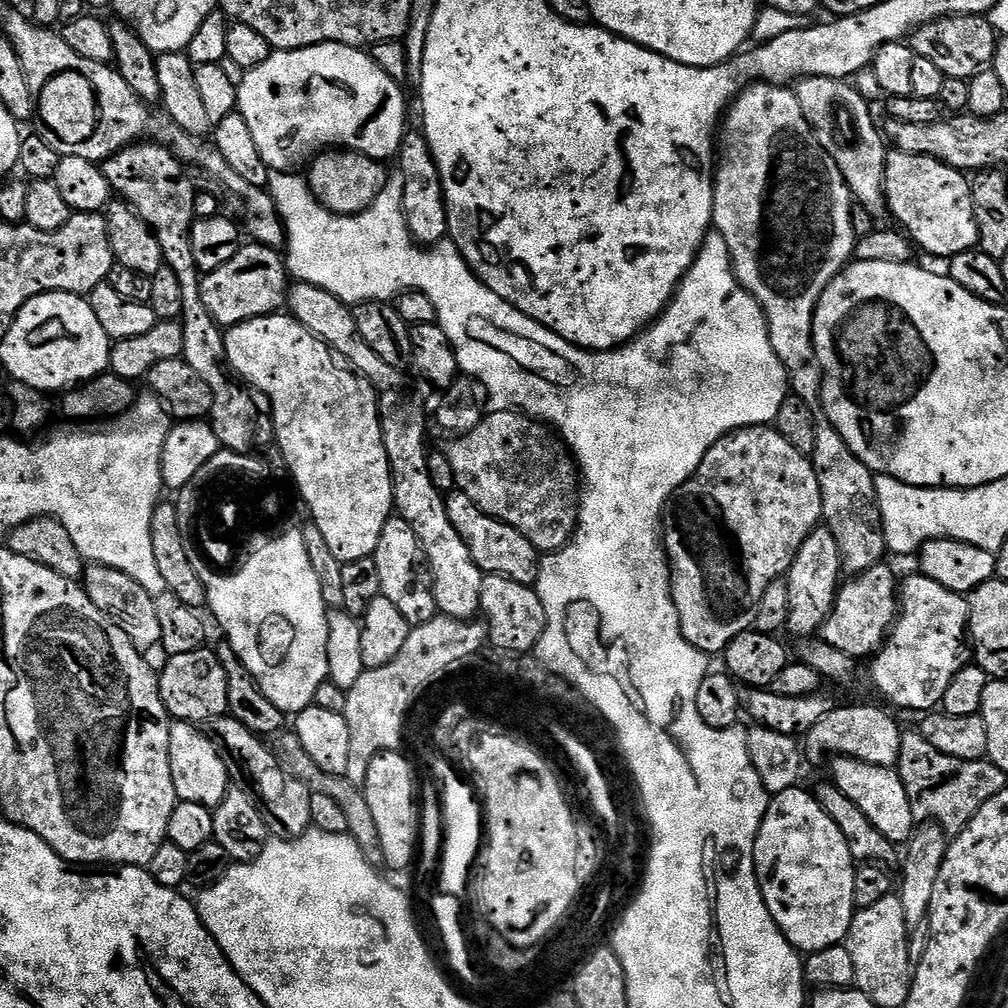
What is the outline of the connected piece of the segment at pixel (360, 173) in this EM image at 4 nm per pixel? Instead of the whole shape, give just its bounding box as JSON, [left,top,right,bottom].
[306,150,390,216]

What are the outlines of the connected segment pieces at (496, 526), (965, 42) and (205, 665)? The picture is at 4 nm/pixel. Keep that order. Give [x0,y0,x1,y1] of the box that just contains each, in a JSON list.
[[445,490,542,585],[910,15,997,81],[158,646,228,726]]

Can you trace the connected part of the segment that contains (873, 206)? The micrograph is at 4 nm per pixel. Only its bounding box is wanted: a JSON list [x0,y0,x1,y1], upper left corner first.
[794,76,890,218]

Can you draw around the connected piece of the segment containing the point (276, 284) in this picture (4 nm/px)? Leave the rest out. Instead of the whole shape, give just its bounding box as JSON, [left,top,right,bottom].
[200,242,290,326]

